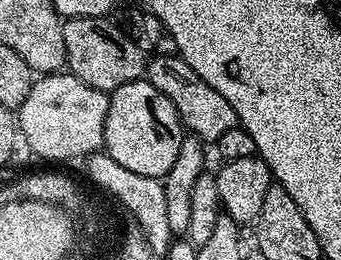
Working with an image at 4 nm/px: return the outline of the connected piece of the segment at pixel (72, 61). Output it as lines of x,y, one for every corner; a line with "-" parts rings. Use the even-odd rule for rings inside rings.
71,17
73,25
62,24
65,64
68,72
87,87
106,95
132,81
142,80
147,73
147,53
144,53
115,22
103,17

